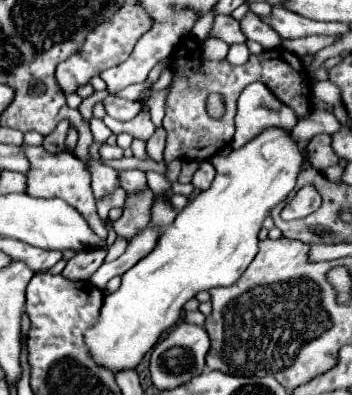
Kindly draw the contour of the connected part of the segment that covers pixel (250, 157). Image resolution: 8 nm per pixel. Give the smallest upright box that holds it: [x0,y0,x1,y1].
[84,129,304,373]

